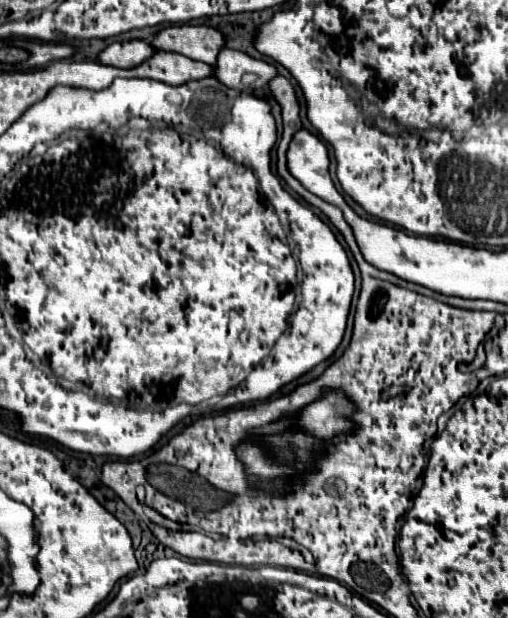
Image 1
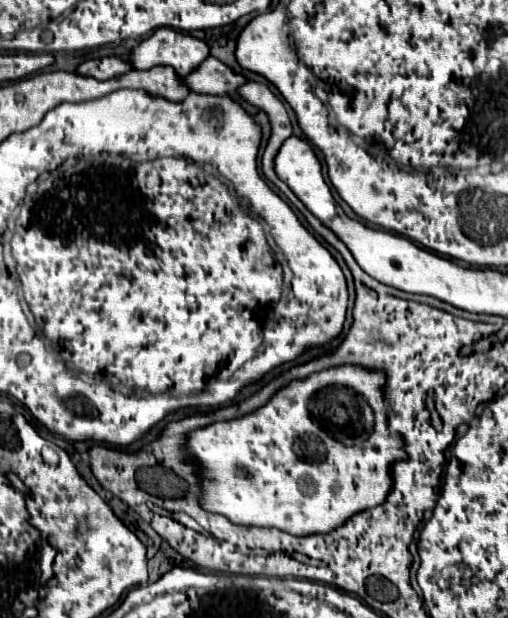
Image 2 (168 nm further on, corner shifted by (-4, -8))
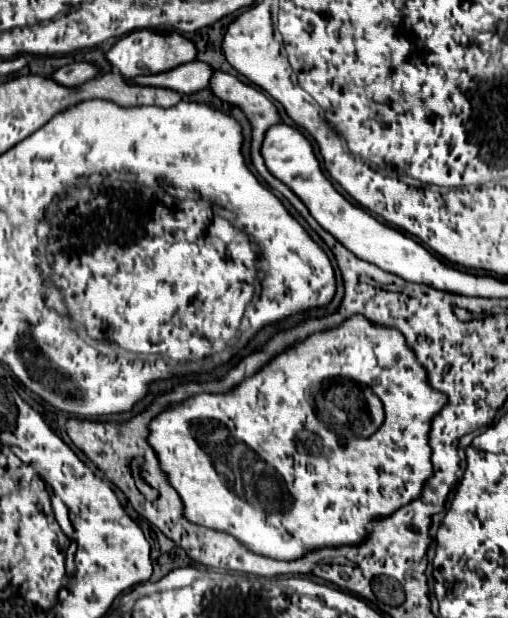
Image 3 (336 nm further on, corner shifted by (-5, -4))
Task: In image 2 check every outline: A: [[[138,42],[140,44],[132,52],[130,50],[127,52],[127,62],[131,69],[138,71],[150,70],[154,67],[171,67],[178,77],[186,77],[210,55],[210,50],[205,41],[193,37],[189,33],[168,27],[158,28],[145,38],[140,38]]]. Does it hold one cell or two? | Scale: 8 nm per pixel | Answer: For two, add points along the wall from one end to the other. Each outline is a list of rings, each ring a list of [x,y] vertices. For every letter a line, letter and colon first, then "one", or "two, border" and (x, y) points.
A: one

